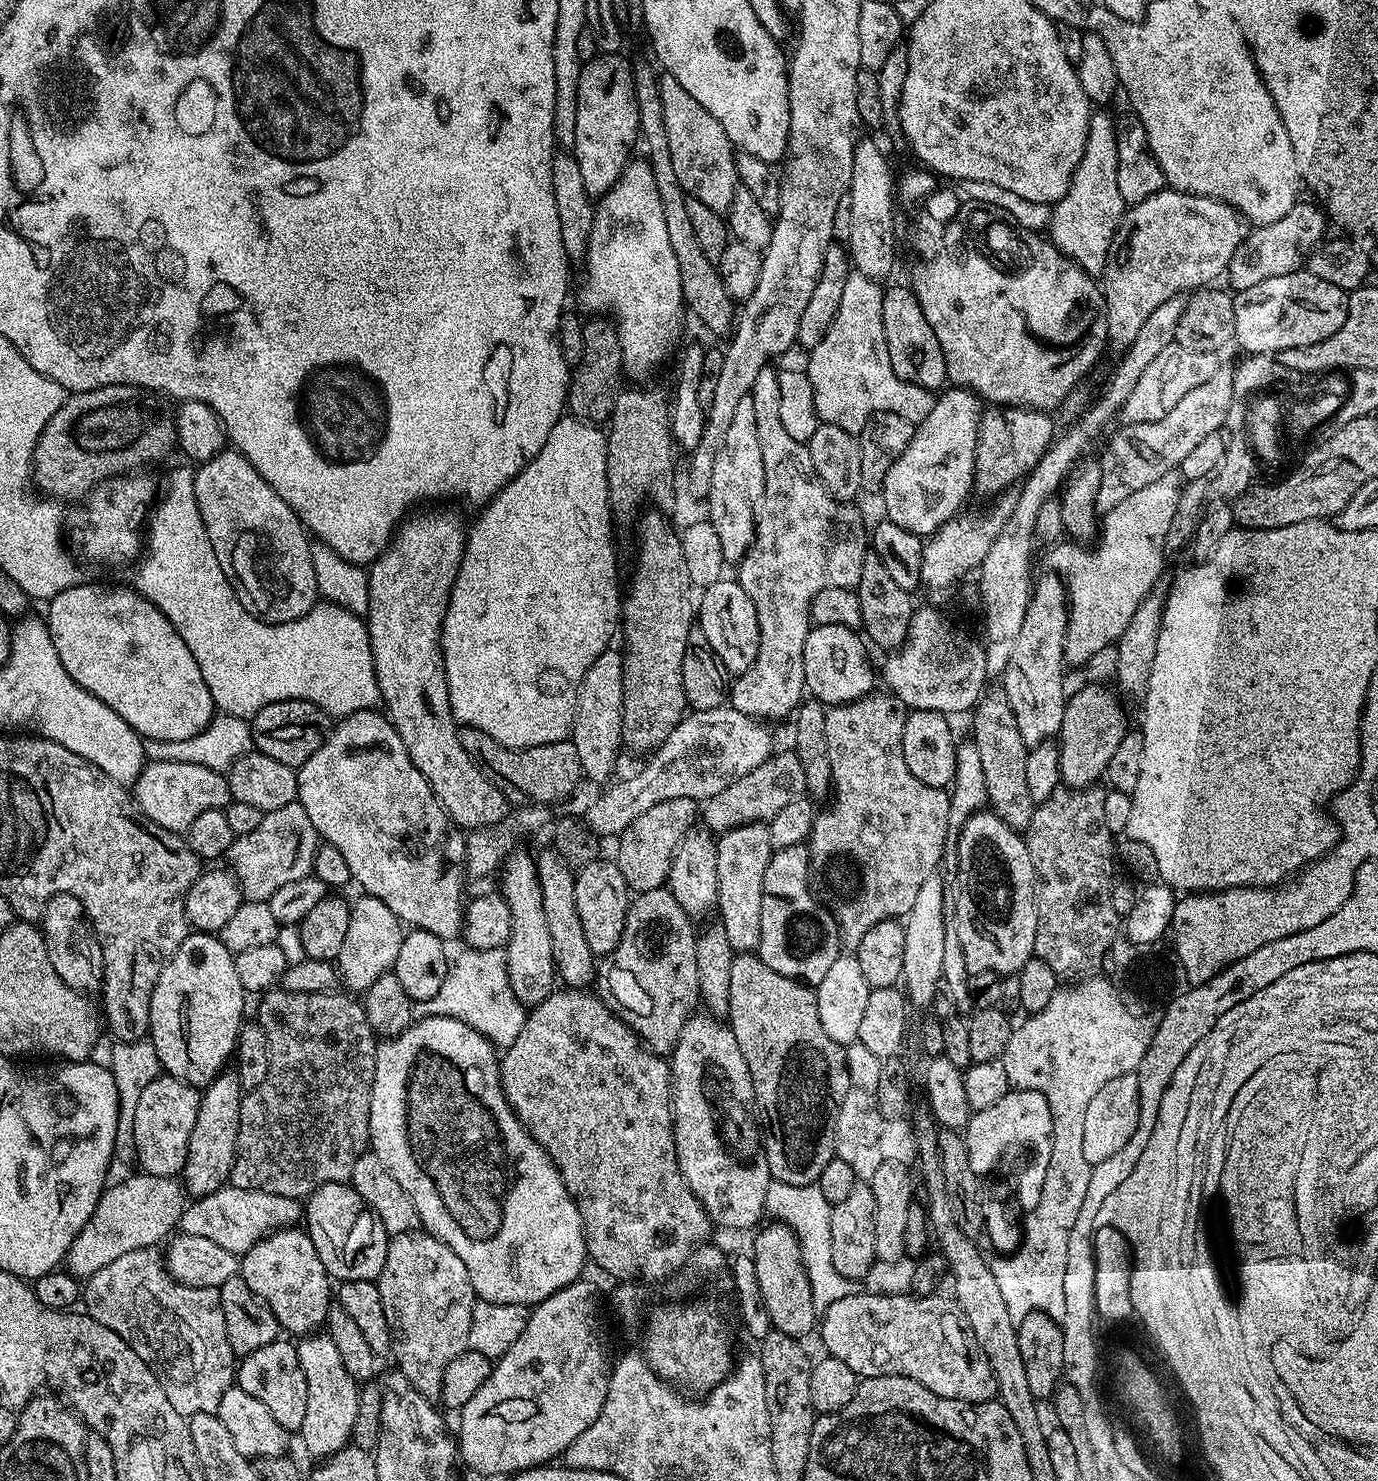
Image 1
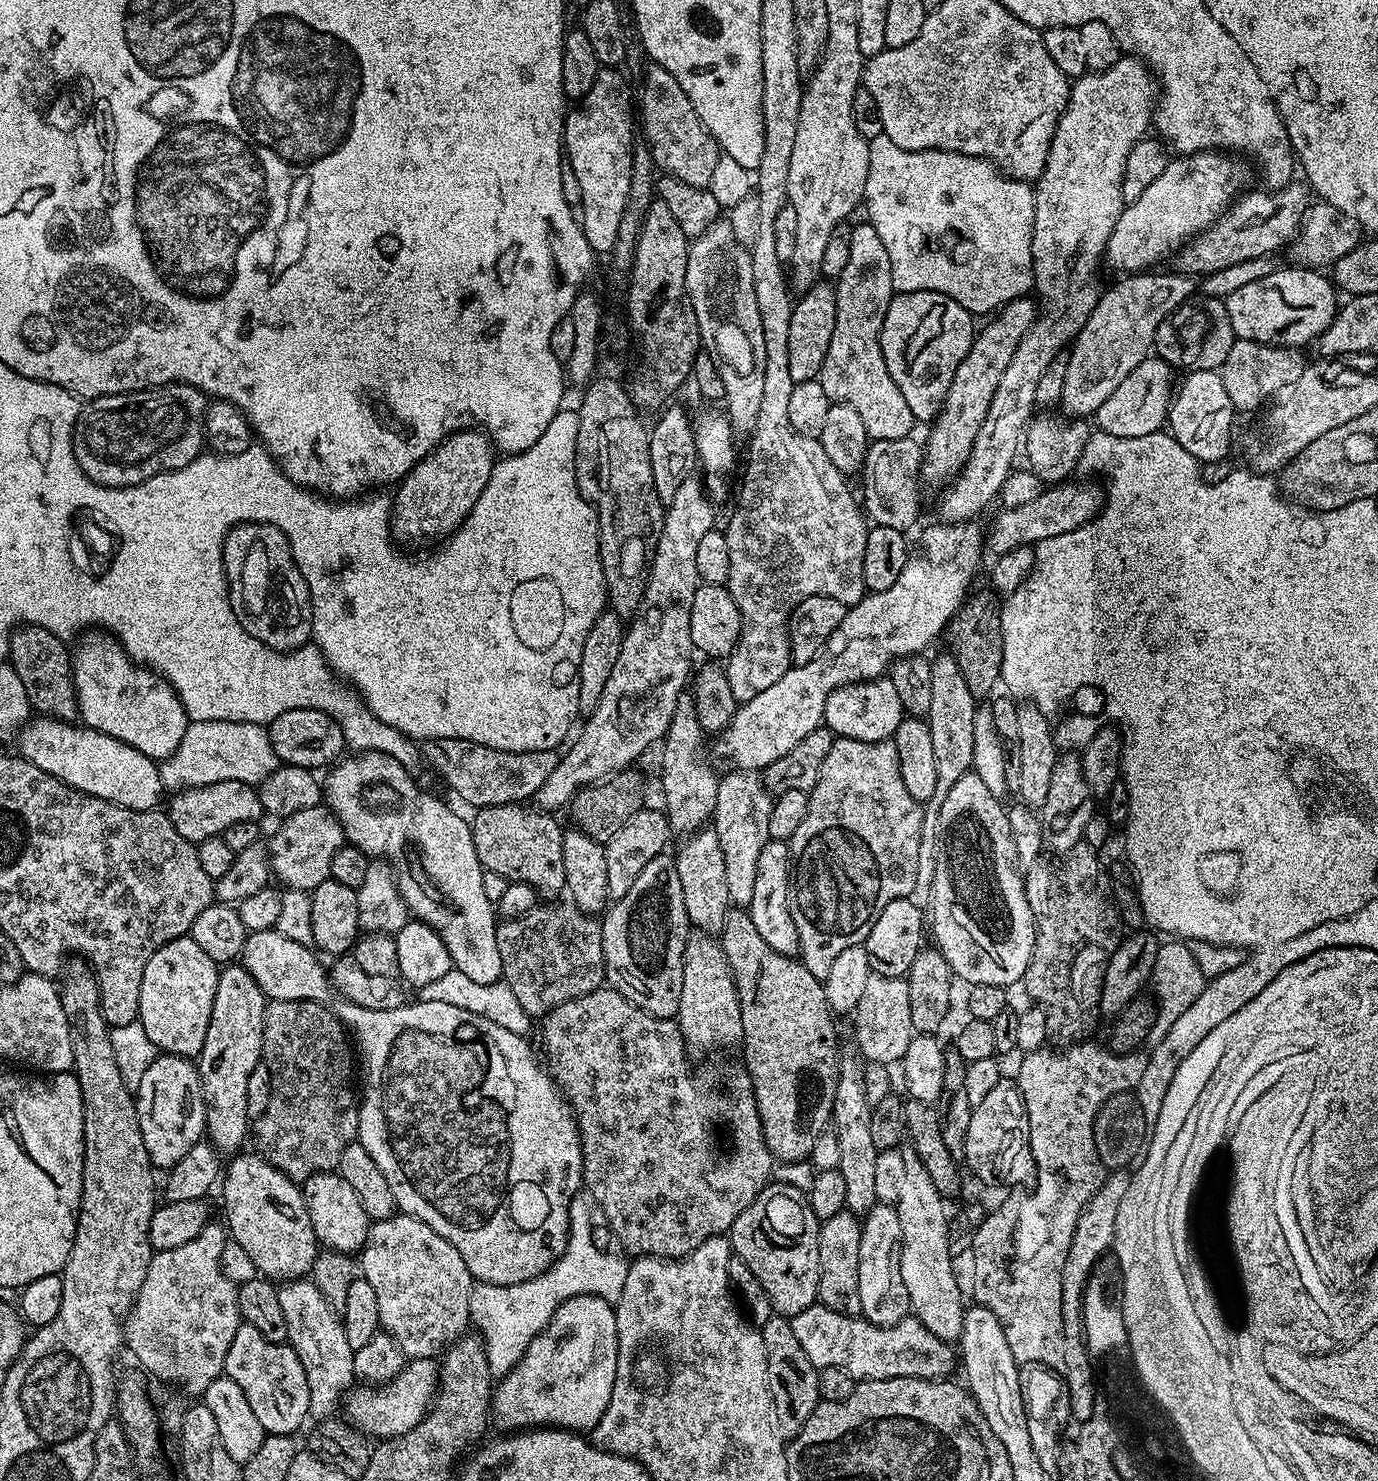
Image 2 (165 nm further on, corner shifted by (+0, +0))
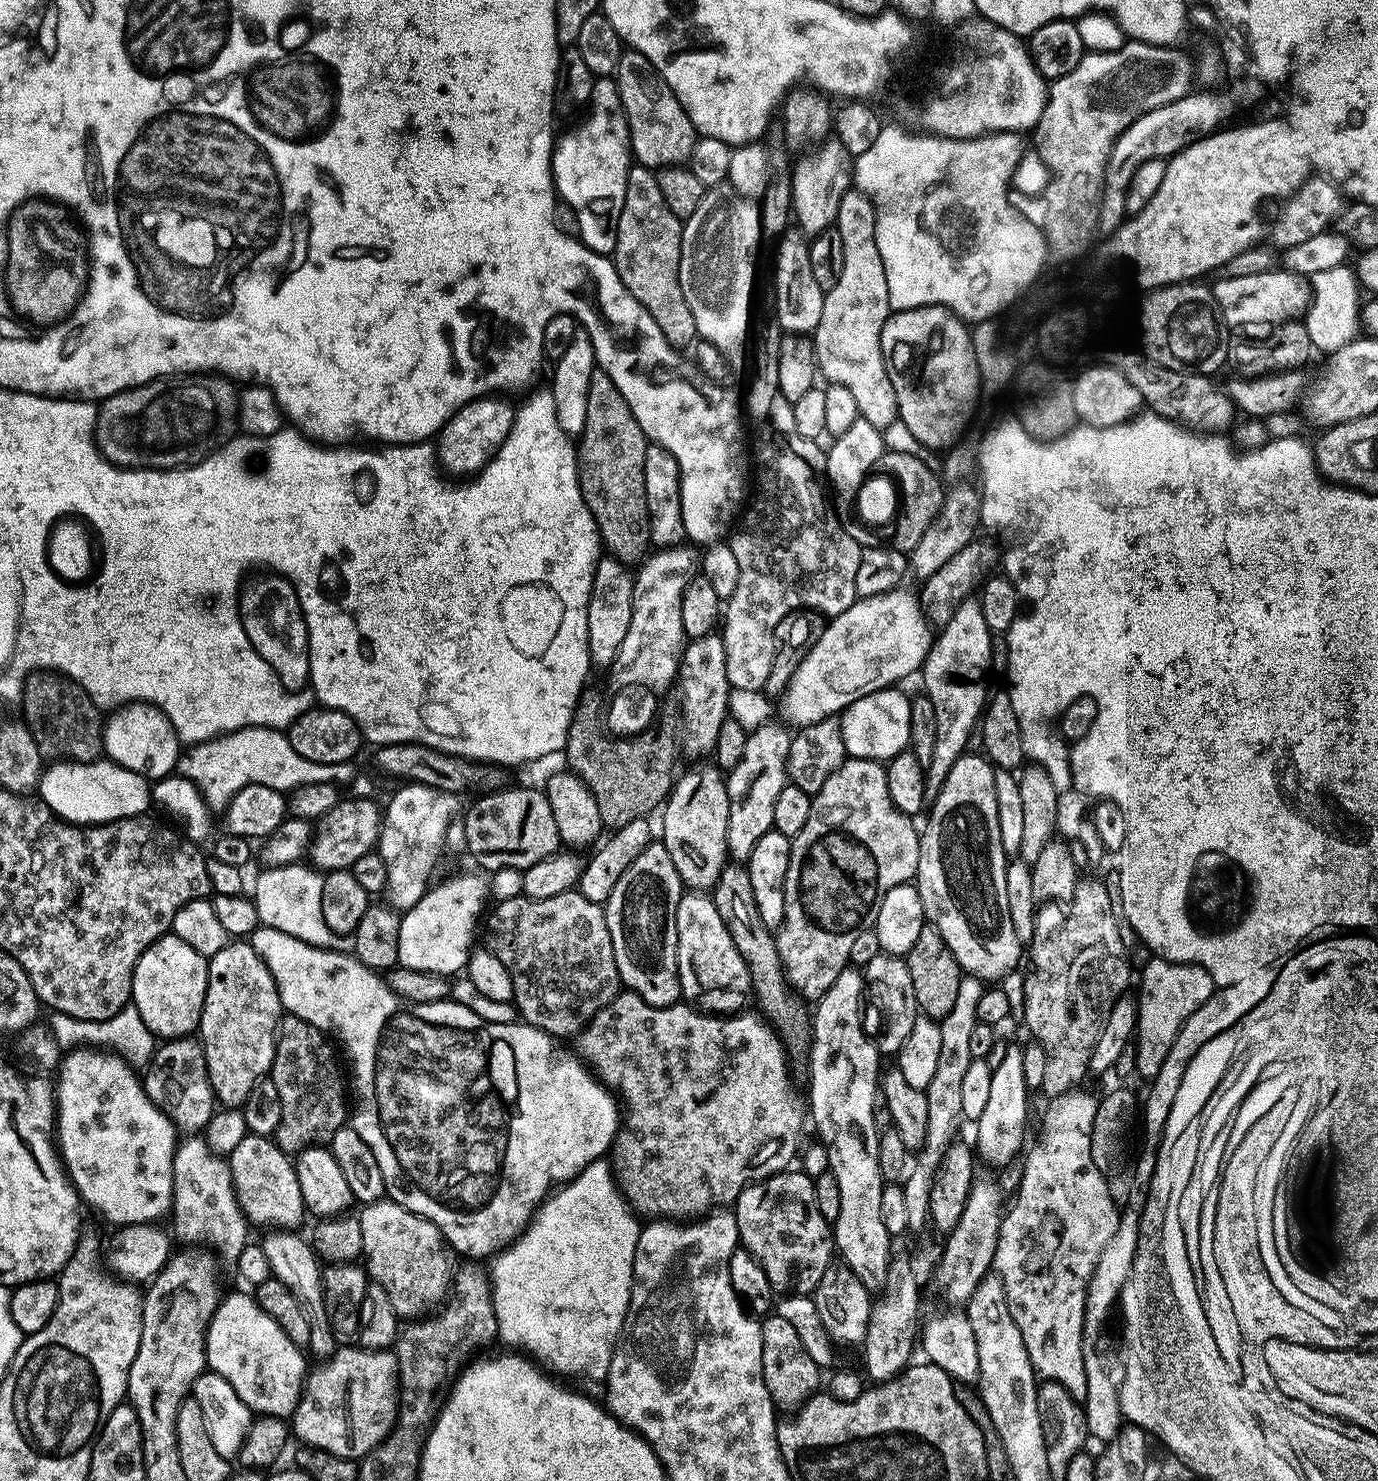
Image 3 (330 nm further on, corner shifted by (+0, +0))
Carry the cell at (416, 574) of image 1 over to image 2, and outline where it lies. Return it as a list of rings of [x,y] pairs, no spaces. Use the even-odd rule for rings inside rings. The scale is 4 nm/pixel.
[[[465,428],[446,436],[444,441],[426,458],[422,458],[404,475],[395,489],[396,496],[391,497],[392,515],[390,527],[392,535],[401,545],[420,544],[423,540],[440,540],[457,532],[462,522],[474,510],[474,502],[485,499],[486,482],[490,482],[492,465],[494,463],[494,445],[487,432],[476,428]]]

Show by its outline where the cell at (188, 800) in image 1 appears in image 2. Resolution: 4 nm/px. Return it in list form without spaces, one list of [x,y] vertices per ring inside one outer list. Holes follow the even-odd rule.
[[[214,782],[204,786],[182,788],[173,796],[176,797],[166,804],[170,822],[174,830],[182,834],[182,838],[186,838],[194,845],[201,844],[211,836],[221,835],[226,826],[233,822],[259,821],[265,815],[259,791],[253,785],[242,782]]]

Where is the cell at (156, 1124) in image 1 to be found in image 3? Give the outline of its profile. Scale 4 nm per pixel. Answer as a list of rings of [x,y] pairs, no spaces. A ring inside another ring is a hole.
[[[178,1036],[175,1040],[161,1043],[145,1072],[148,1073],[143,1073],[142,1079],[146,1094],[162,1114],[171,1118],[181,1133],[196,1134],[207,1129],[214,1111],[214,1093],[208,1081],[204,1045],[199,1039]]]

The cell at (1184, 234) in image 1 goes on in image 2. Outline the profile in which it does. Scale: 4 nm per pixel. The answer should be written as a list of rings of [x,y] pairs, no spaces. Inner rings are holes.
[[[1293,182],[1285,184],[1283,188],[1263,191],[1245,191],[1237,196],[1209,228],[1192,237],[1191,241],[1176,253],[1174,257],[1175,267],[1182,273],[1203,278],[1214,271],[1225,269],[1226,266],[1237,265],[1240,262],[1246,262],[1248,259],[1262,258],[1263,256],[1271,257],[1276,254],[1279,248],[1287,249],[1291,245],[1293,238],[1295,238],[1296,233],[1300,231],[1300,226],[1304,223],[1304,215],[1308,213],[1310,189],[1307,183]]]

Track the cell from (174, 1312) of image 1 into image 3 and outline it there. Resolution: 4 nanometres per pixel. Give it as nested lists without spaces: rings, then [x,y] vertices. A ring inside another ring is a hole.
[[[192,1134],[177,1143],[174,1192],[170,1220],[176,1223],[177,1238],[184,1240],[180,1242],[188,1246],[213,1246],[229,1259],[227,1261],[235,1262],[250,1243],[250,1224],[240,1208],[227,1159],[216,1152],[203,1135]]]

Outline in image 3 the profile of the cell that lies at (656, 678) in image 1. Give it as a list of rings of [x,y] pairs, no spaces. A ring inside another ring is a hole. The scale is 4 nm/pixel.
[[[599,366],[590,377],[585,428],[579,434],[578,442],[582,498],[594,514],[603,547],[626,565],[643,561],[652,544],[644,473],[650,441],[642,426],[638,426],[634,414],[630,414],[630,406],[626,406],[626,398],[622,398],[618,384]]]

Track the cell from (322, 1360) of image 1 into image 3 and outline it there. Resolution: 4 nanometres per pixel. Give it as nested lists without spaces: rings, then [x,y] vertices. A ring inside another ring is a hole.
[[[268,1230],[265,1232],[268,1233],[262,1237],[259,1243],[262,1250],[266,1250],[266,1258],[270,1261],[273,1277],[281,1280],[294,1294],[294,1298],[298,1298],[298,1302],[304,1307],[311,1328],[310,1342],[308,1344],[311,1351],[316,1351],[320,1358],[327,1357],[336,1351],[338,1345],[326,1318],[324,1291],[320,1281],[322,1264],[318,1259],[317,1252],[305,1237],[303,1240],[299,1236],[301,1234],[299,1231]]]

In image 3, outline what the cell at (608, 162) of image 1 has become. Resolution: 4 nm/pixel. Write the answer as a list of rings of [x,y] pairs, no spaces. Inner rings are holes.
[[[597,78],[594,82],[594,90],[590,94],[586,105],[586,113],[588,117],[585,118],[584,124],[577,126],[573,132],[568,132],[564,137],[555,141],[552,150],[552,180],[556,183],[557,197],[563,203],[569,204],[574,210],[574,214],[578,218],[578,230],[580,231],[579,239],[583,240],[585,246],[590,250],[601,254],[612,254],[616,251],[616,239],[618,238],[618,214],[622,214],[622,202],[626,198],[626,174],[633,166],[634,157],[632,154],[632,143],[630,142],[630,130],[628,129],[628,119],[626,118],[626,110],[622,106],[622,98],[618,94],[618,86],[615,79],[612,78]]]

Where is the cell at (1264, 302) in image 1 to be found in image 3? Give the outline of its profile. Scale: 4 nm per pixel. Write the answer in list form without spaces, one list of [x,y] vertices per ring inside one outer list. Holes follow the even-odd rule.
[[[1273,270],[1268,273],[1243,275],[1242,277],[1220,278],[1217,284],[1211,285],[1212,297],[1216,300],[1216,306],[1220,313],[1220,319],[1225,325],[1232,324],[1272,324],[1279,326],[1286,320],[1295,320],[1303,317],[1308,310],[1310,299],[1310,284],[1305,277],[1297,276],[1287,270]]]

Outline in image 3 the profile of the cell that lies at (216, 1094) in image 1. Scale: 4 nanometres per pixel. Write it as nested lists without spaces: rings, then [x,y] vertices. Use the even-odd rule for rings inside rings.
[[[230,942],[211,956],[198,1039],[204,1045],[208,1081],[223,1107],[240,1108],[257,1082],[271,1073],[281,1023],[276,983],[251,943]]]

